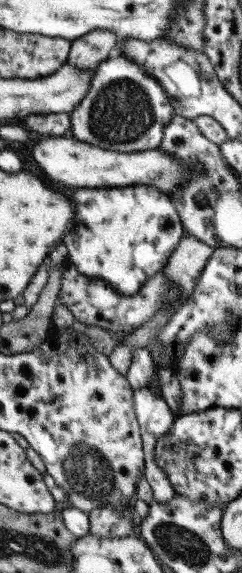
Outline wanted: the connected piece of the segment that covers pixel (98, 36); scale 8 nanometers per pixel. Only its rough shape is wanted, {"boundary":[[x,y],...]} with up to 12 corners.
{"boundary":[[90,31],[71,41],[65,63],[94,69],[114,54],[110,31]]}

